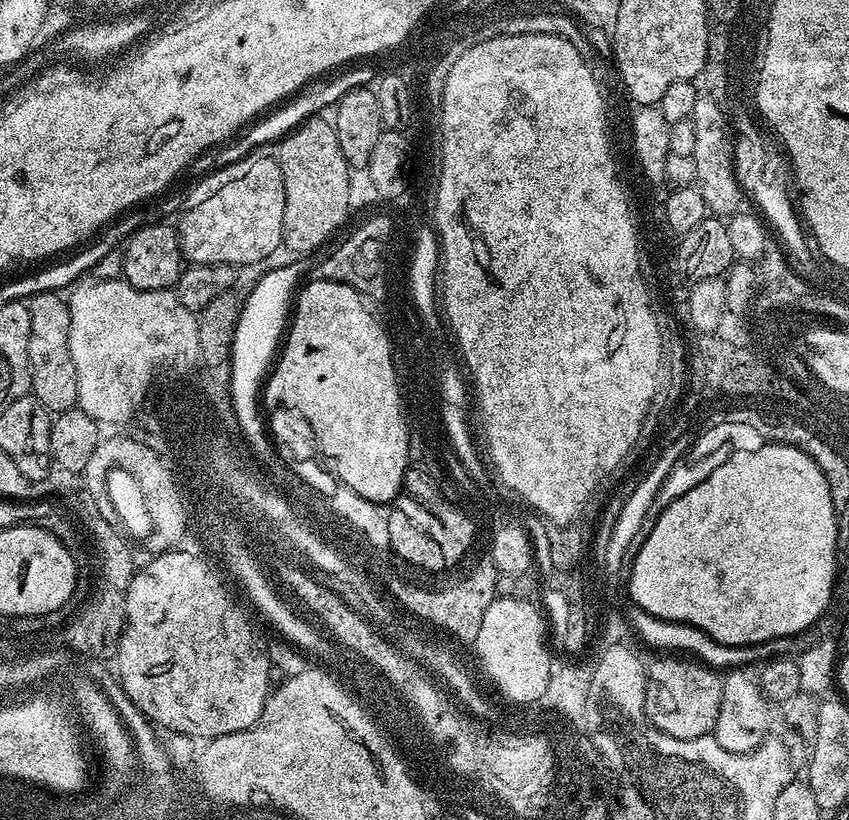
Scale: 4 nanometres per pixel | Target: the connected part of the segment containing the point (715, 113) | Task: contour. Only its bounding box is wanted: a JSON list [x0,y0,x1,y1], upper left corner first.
[690,95,742,218]

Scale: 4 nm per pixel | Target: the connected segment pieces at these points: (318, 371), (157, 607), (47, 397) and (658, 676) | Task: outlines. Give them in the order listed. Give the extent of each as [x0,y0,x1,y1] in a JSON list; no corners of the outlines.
[[266,278,409,506],[114,550,270,741],[27,290,78,413],[644,654,724,740]]

